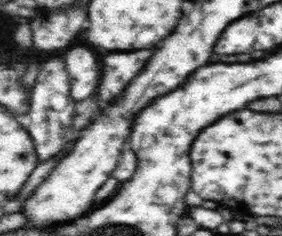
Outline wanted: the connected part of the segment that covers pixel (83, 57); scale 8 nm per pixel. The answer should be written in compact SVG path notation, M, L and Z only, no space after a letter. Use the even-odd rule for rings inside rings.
M74 47L66 53L66 65L72 79L72 98L80 101L95 96L102 81L100 59L84 47Z

